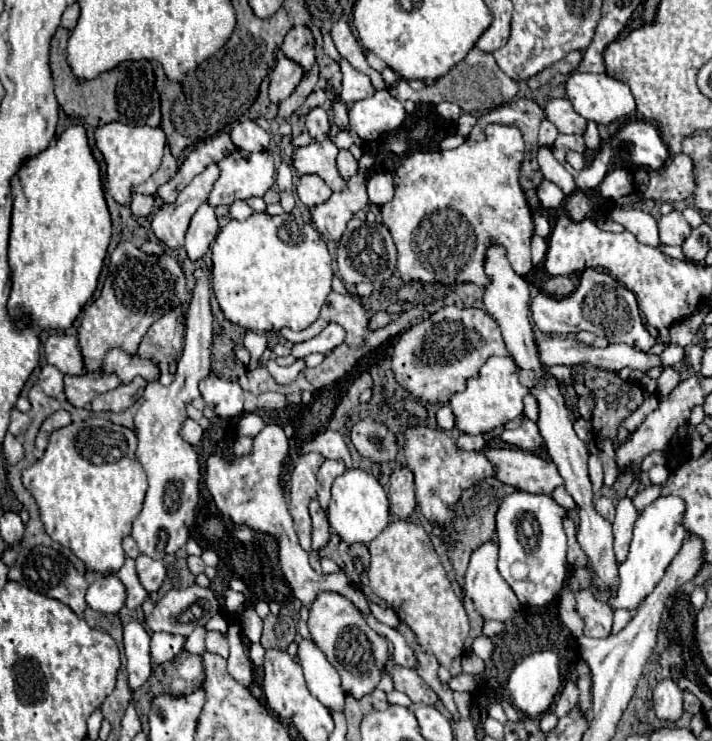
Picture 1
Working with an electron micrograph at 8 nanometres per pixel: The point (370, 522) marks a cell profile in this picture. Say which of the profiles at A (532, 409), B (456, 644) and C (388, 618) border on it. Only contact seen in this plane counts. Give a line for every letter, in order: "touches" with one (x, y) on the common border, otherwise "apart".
A: apart
B: touches (380, 532)
C: apart

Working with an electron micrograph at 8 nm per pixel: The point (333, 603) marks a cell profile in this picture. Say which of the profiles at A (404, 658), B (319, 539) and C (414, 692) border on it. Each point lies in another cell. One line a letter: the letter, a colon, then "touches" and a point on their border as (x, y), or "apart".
A: touches (374, 629)
B: apart
C: touches (383, 665)

